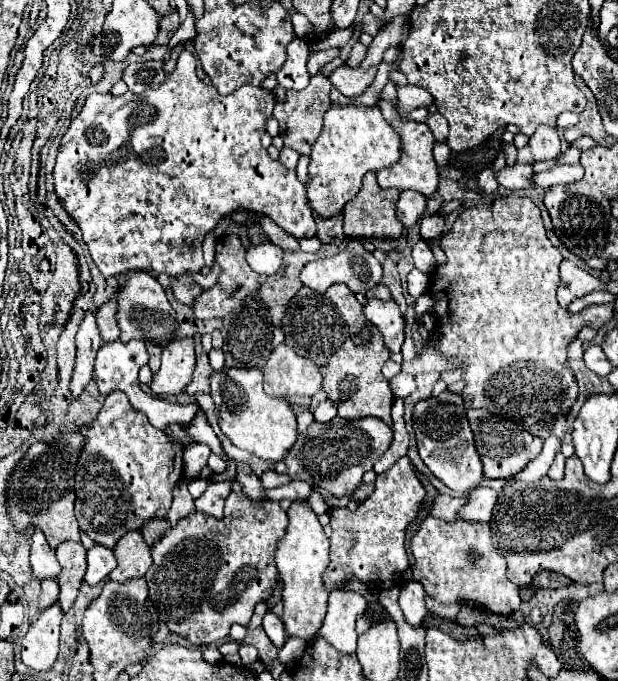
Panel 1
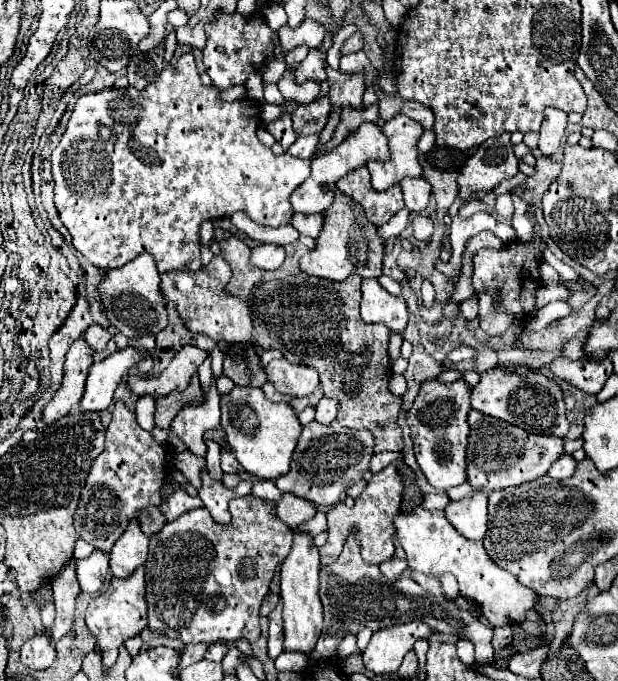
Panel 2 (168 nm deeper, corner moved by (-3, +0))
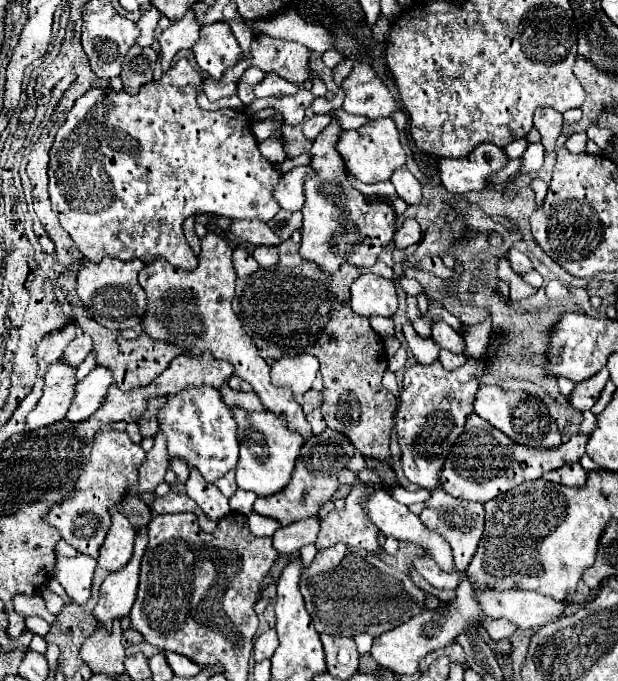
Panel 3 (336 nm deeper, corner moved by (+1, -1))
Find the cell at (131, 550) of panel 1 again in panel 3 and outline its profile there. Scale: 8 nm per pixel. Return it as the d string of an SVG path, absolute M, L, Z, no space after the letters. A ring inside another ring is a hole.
M110 508L110 516L112 516L112 524L108 536L100 546L100 556L98 556L98 566L108 572L122 568L130 560L134 536L136 536L136 530L128 522L128 518L122 516L116 508Z

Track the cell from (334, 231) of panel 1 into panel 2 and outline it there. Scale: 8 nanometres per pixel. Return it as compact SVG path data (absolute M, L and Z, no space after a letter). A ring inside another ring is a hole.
M296 213L292 217L292 227L296 227L302 235L308 235L312 239L316 239L324 227L324 213L316 213L316 215L304 215L304 213Z

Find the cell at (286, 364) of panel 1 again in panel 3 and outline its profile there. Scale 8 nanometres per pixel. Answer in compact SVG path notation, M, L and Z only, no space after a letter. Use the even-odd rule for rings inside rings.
M302 352L298 356L284 356L272 366L272 384L290 388L292 394L302 396L312 388L318 374L318 358Z

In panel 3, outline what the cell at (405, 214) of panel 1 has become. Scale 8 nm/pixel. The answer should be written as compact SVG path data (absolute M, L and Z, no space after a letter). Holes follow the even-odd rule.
M398 168L398 170L394 170L390 180L392 180L398 196L404 198L406 204L414 206L414 204L422 202L422 186L420 186L420 182L414 178L414 174L410 170Z

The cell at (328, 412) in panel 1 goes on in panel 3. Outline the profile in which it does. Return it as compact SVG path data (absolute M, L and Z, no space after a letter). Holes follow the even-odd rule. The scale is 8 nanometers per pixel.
M312 410L312 412L308 412L308 414L306 414L306 420L310 422L312 432L314 432L316 436L318 436L320 432L324 432L326 424L324 424L324 420L322 420L322 416L320 416L320 410Z

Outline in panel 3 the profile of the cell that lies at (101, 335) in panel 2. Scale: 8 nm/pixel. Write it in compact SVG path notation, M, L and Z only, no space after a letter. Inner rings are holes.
M82 332L82 334L78 334L78 336L66 346L66 350L64 350L64 354L62 354L62 360L66 360L68 366L80 366L80 364L84 362L84 358L88 356L90 350L92 350L92 342L90 342L88 336L84 336L84 332Z

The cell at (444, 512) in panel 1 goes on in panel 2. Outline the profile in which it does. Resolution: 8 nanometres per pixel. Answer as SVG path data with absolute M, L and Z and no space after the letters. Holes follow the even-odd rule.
M434 493L434 495L424 495L424 509L444 509L452 499L446 493Z

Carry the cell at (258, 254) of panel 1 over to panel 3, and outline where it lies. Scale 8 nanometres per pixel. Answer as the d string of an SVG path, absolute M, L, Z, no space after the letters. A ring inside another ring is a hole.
M256 246L252 256L260 266L268 268L268 266L274 266L278 262L278 248L276 246Z

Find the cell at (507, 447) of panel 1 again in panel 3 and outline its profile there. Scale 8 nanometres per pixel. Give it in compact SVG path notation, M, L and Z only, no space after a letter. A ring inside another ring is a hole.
M472 414L468 416L464 432L454 442L452 450L446 456L444 468L440 472L440 486L444 492L448 492L454 498L472 500L472 502L488 502L510 488L520 486L526 480L536 480L544 472L556 470L566 462L580 462L580 458L586 454L586 434L574 434L566 444L552 450L534 450L524 448L520 444L512 444L508 436L504 436L500 430L492 428L486 420Z

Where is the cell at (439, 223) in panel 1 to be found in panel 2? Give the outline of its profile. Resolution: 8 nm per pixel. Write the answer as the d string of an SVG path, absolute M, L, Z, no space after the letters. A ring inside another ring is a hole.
M416 215L412 225L414 225L414 237L420 241L428 241L434 233L434 221L426 215Z

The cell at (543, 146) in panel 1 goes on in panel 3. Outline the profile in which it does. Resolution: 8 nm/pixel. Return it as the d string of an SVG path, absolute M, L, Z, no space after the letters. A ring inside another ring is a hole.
M540 108L534 112L534 126L542 134L542 144L546 152L552 152L556 138L562 132L562 114L554 108Z

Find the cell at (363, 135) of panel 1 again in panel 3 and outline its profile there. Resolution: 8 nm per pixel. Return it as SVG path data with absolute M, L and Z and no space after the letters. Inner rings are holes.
M298 166L280 178L280 182L272 190L272 196L280 204L280 208L296 212L304 206L304 178L308 172L310 168Z

